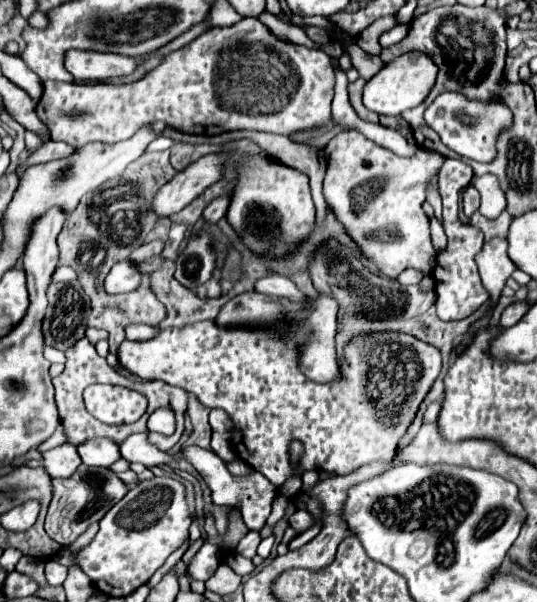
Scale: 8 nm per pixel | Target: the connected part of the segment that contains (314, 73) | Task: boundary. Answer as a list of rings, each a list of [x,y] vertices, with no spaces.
[[[242,18],[234,26],[212,28],[208,32],[200,34],[188,46],[166,54],[164,60],[160,62],[160,66],[156,66],[140,82],[134,82],[134,84],[114,86],[114,84],[74,84],[74,82],[52,82],[52,80],[48,80],[48,82],[44,82],[44,94],[42,94],[42,98],[40,98],[38,106],[36,106],[36,114],[48,126],[52,140],[62,140],[62,142],[78,146],[78,148],[86,146],[90,142],[120,142],[120,140],[128,140],[132,134],[138,132],[138,128],[142,128],[144,124],[156,122],[156,120],[162,120],[166,126],[170,126],[170,128],[174,128],[178,132],[184,132],[184,134],[214,136],[214,134],[222,134],[222,132],[230,132],[230,130],[260,130],[260,132],[272,132],[272,134],[290,136],[294,132],[326,128],[330,124],[330,102],[332,102],[332,96],[334,96],[334,82],[336,82],[334,80],[334,66],[332,66],[332,60],[330,60],[328,54],[324,54],[322,50],[312,50],[312,48],[306,48],[306,46],[300,46],[300,44],[294,44],[294,42],[278,38],[258,18]]]

